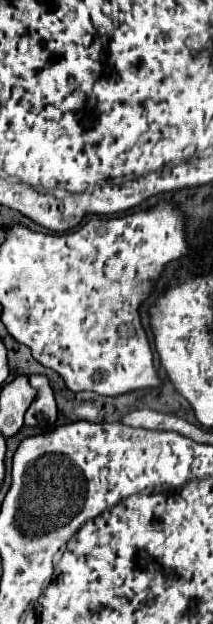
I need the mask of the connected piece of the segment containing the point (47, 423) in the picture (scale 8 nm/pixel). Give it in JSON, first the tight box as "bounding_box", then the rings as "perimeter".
{"bounding_box":[26,376,56,430],"perimeter":[[[30,376],[30,386],[36,390],[36,398],[26,412],[26,426],[38,426],[42,430],[52,430],[56,424],[56,402],[46,376]]]}

